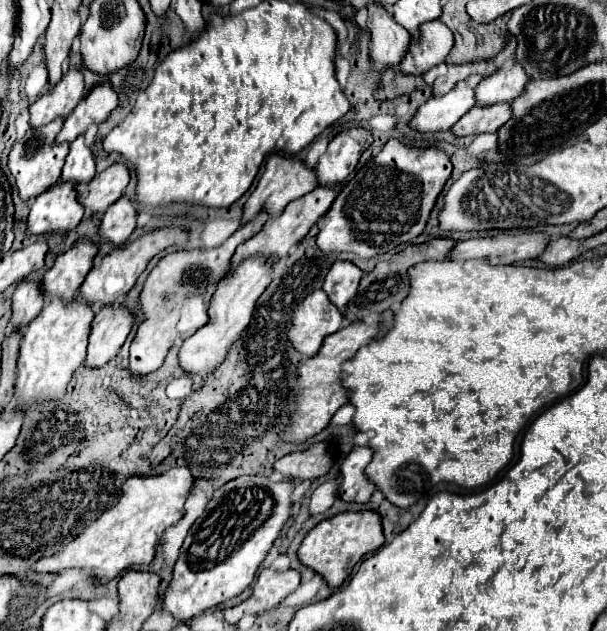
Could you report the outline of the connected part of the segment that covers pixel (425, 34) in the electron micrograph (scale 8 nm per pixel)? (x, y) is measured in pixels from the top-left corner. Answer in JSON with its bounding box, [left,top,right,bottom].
[401,19,453,75]

